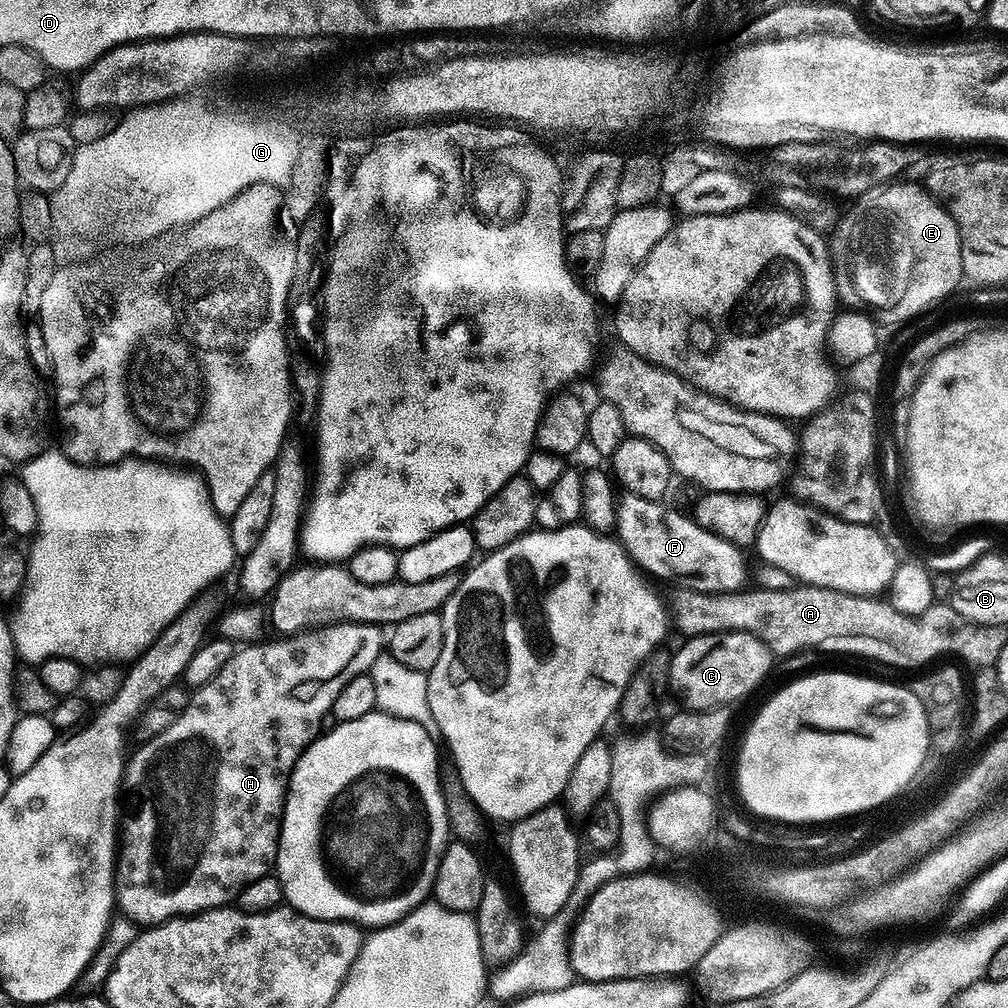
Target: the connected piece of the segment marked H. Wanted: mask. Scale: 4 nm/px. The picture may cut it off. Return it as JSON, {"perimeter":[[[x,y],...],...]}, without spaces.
{"perimeter":[[[332,624],[322,629],[308,630],[293,638],[278,638],[274,644],[249,643],[241,650],[233,651],[230,662],[218,670],[210,682],[191,693],[192,701],[177,715],[167,730],[162,730],[152,740],[143,741],[140,749],[131,753],[126,764],[126,815],[118,837],[116,858],[116,903],[119,911],[141,926],[161,924],[176,916],[191,916],[208,908],[231,905],[236,895],[250,882],[269,875],[276,862],[280,841],[280,813],[284,811],[284,794],[288,787],[288,775],[298,758],[321,735],[320,723],[331,713],[338,690],[350,682],[350,678],[365,675],[386,648],[386,632],[379,624]]]}

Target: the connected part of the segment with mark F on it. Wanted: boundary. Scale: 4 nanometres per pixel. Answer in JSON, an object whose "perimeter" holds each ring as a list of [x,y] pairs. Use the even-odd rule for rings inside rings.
{"perimeter":[[[627,493],[617,503],[616,536],[641,571],[664,580],[680,582],[685,589],[721,595],[745,587],[746,562],[743,551],[698,526],[687,513],[680,513],[665,503]],[[628,515],[632,521],[628,524]]]}

